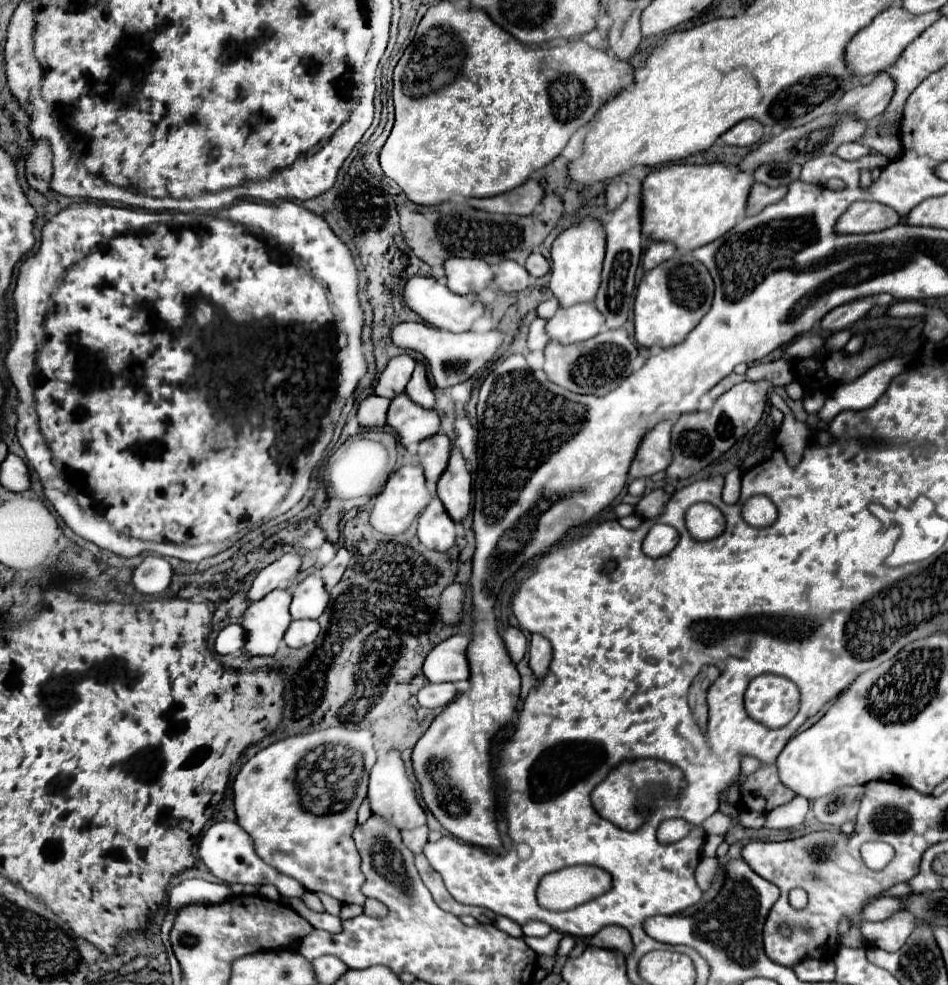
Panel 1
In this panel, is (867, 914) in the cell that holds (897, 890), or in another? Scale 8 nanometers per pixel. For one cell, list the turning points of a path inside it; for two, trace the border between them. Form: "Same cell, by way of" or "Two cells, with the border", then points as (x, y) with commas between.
Two cells, with the border (866, 904), (871, 904), (872, 902), (874, 902), (874, 900), (877, 900), (878, 898), (899, 898)

